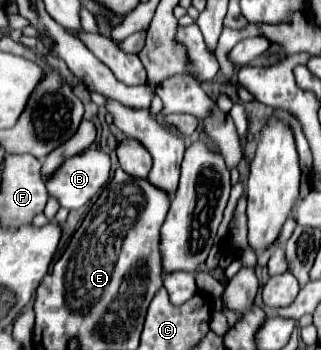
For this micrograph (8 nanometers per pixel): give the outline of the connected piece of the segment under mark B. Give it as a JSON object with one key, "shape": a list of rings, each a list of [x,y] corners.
{"shape":[[[86,149],[66,159],[66,163],[62,163],[62,167],[58,167],[54,175],[50,175],[50,179],[46,181],[46,189],[50,191],[50,197],[54,197],[60,203],[60,207],[70,211],[70,209],[80,209],[94,195],[98,195],[108,183],[108,179],[110,179],[110,157],[100,149]]]}

